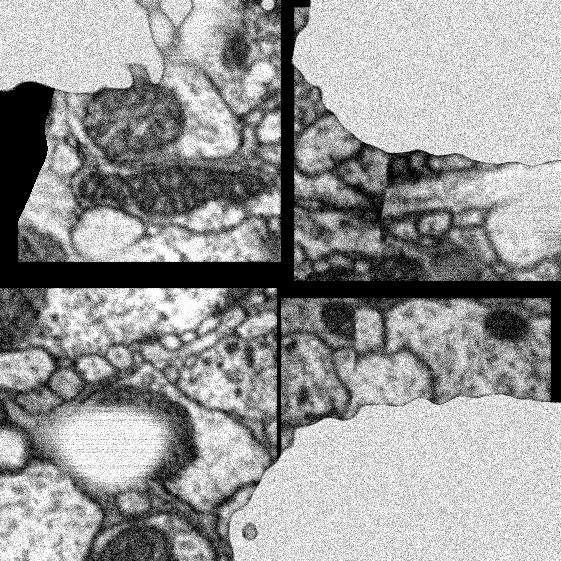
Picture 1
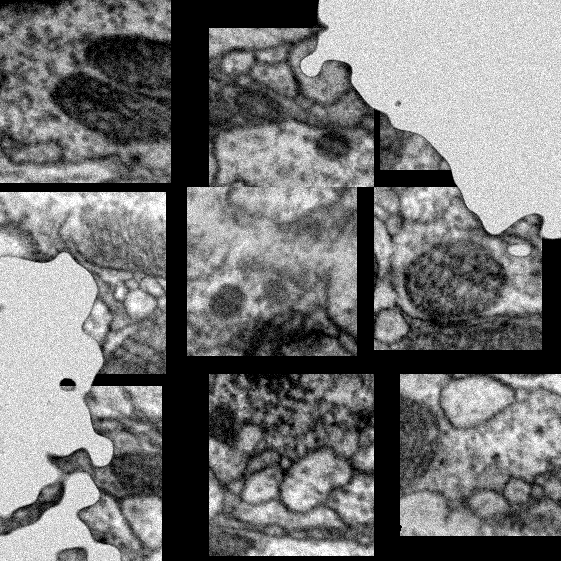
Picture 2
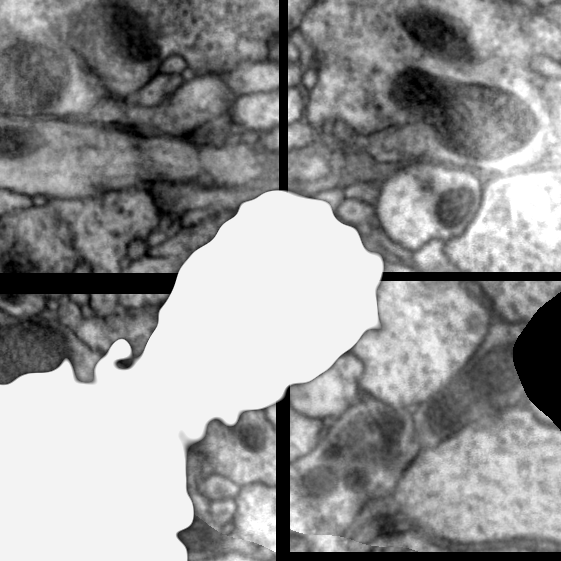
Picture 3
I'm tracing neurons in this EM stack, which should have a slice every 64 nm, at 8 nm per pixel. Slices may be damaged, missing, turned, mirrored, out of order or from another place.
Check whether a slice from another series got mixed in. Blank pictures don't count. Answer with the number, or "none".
none

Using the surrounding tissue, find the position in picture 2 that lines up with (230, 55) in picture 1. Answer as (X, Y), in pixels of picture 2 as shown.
(214, 418)

